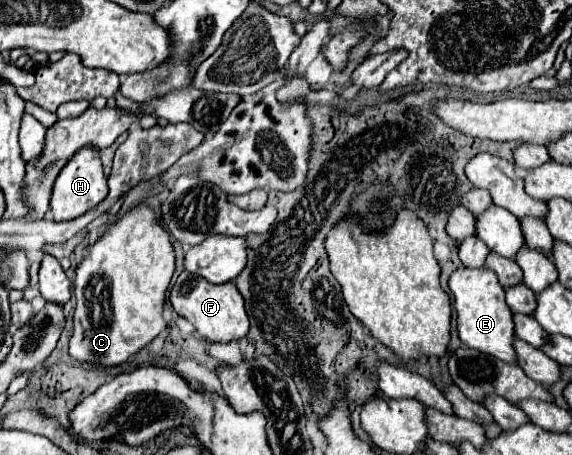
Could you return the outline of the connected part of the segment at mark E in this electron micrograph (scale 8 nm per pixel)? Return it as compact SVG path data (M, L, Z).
M460 267L458 271L452 273L448 287L454 295L454 307L456 307L456 315L458 315L458 335L460 341L466 347L478 349L482 353L488 353L500 361L506 363L516 363L518 355L514 349L514 319L512 319L512 311L506 305L504 299L504 289L498 283L498 277L494 275L494 271L482 267L482 269L468 269L468 267Z

